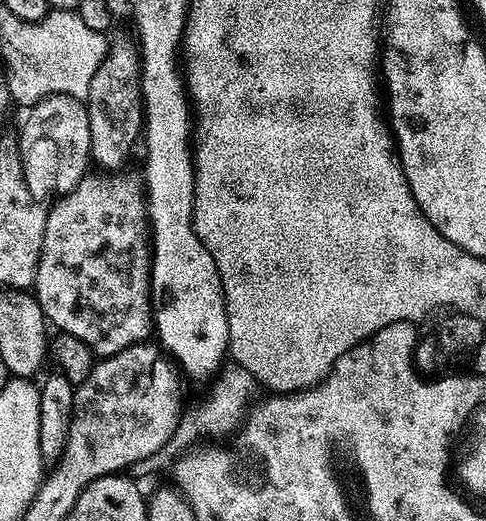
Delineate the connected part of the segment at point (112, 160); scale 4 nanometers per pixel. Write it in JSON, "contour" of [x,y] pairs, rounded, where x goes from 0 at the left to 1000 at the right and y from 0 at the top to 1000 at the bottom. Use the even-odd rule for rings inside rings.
{"contour":[[[272,77],[241,79],[222,88],[204,136],[187,150],[173,202],[183,230],[185,303],[208,328],[249,328],[274,276],[284,276],[294,255],[290,200],[290,117]],[[267,79],[267,81],[265,81]]]}

